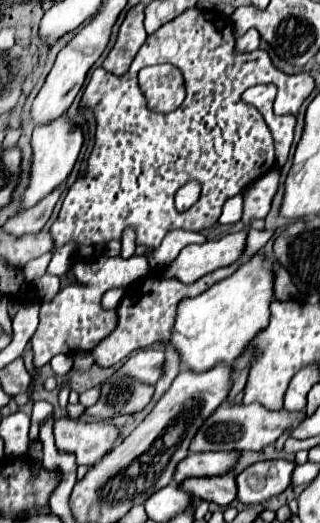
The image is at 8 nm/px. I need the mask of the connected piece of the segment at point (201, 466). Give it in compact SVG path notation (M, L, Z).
M241 450L227 452L199 452L189 454L183 462L179 462L175 470L175 482L181 482L189 476L221 476L231 474L235 464L241 458Z

